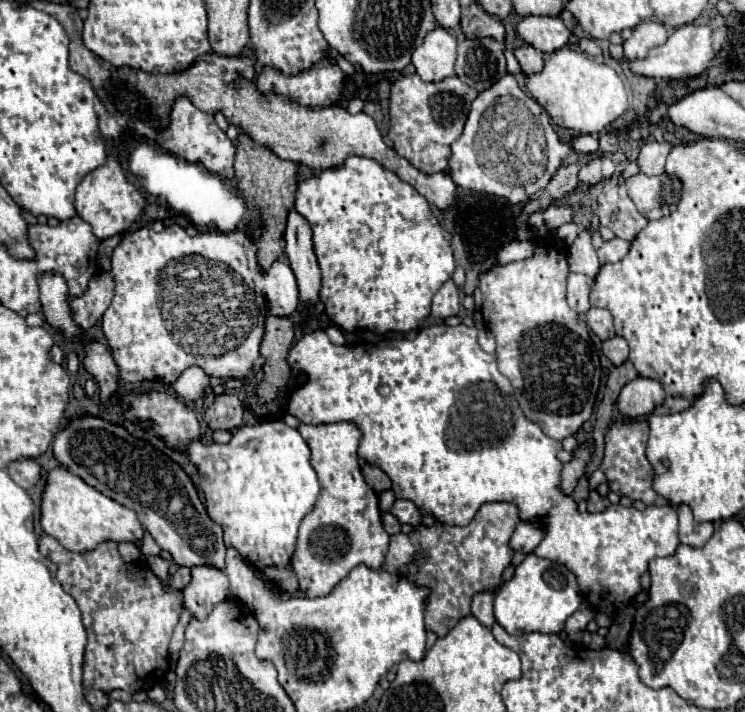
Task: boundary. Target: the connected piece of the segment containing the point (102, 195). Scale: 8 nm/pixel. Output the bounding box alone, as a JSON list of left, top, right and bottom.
[75,154,147,240]

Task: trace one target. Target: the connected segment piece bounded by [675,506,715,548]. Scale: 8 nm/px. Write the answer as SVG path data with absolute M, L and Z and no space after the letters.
M677 506L675 510L679 514L679 540L681 540L681 544L687 544L691 548L703 548L703 544L715 532L713 524L709 524L709 522L697 524L687 506Z

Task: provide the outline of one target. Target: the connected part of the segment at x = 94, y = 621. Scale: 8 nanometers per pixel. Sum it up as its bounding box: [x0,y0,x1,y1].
[39,534,183,694]

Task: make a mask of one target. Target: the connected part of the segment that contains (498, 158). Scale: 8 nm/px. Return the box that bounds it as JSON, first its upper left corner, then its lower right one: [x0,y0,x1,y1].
[447,74,571,204]

